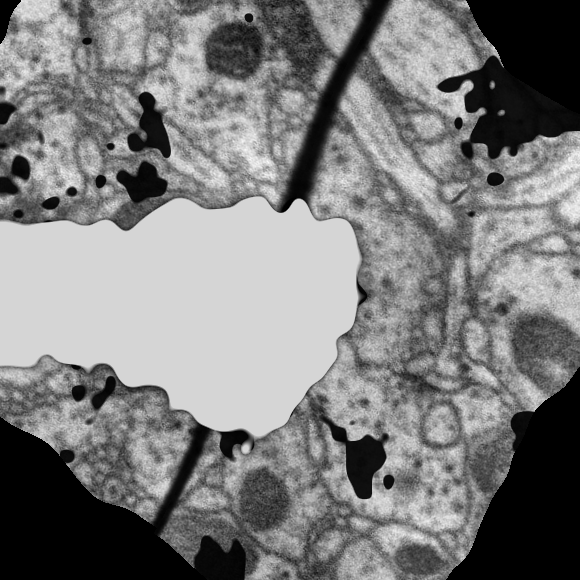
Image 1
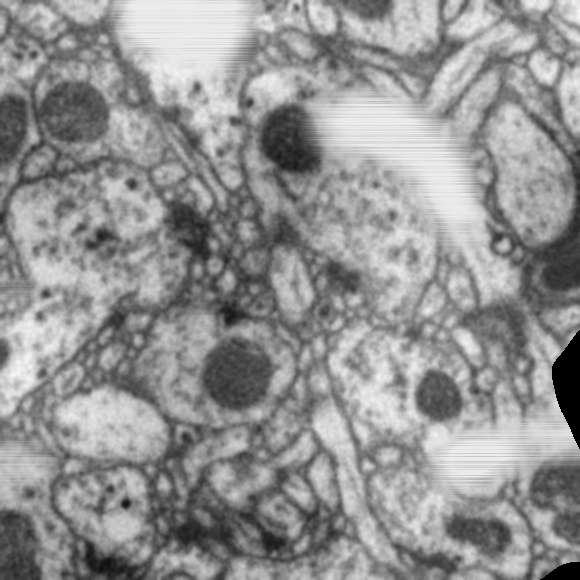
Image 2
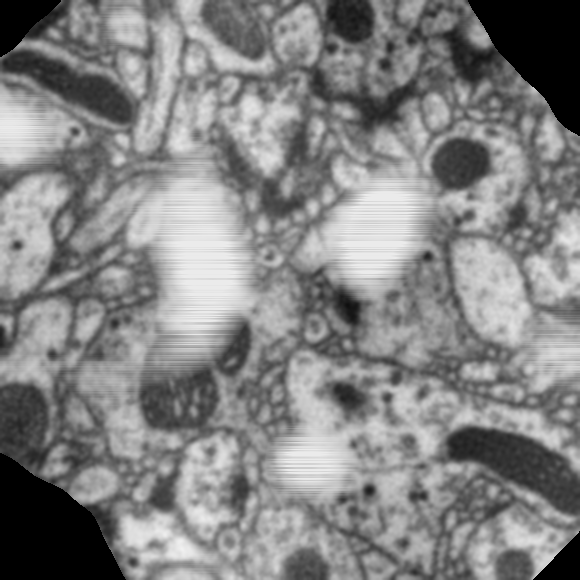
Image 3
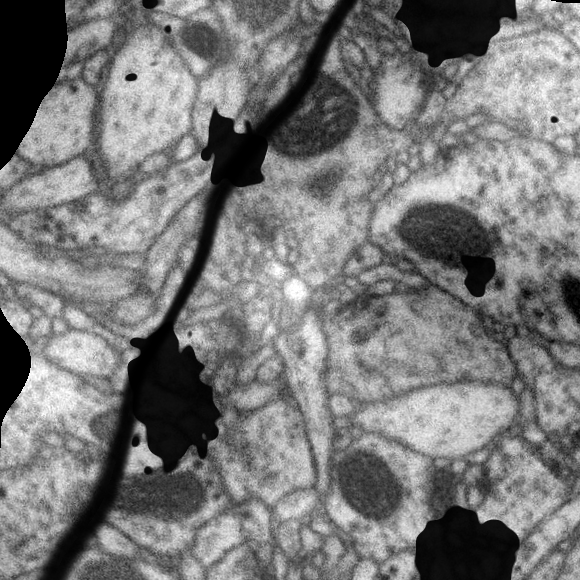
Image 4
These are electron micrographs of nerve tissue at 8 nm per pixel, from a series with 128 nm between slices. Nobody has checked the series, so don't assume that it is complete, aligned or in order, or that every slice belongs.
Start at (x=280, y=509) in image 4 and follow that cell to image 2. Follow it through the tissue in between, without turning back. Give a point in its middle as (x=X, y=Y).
(x=298, y=491)

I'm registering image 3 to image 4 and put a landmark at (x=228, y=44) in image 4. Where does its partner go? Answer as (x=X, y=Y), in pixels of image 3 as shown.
(x=20, y=362)

